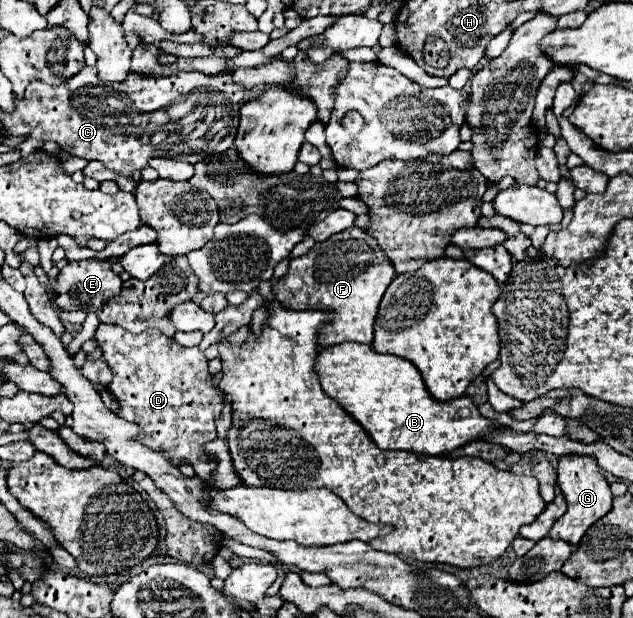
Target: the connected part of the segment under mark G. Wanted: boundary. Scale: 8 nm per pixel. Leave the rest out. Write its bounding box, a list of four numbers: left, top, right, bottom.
[549,456,613,546]

